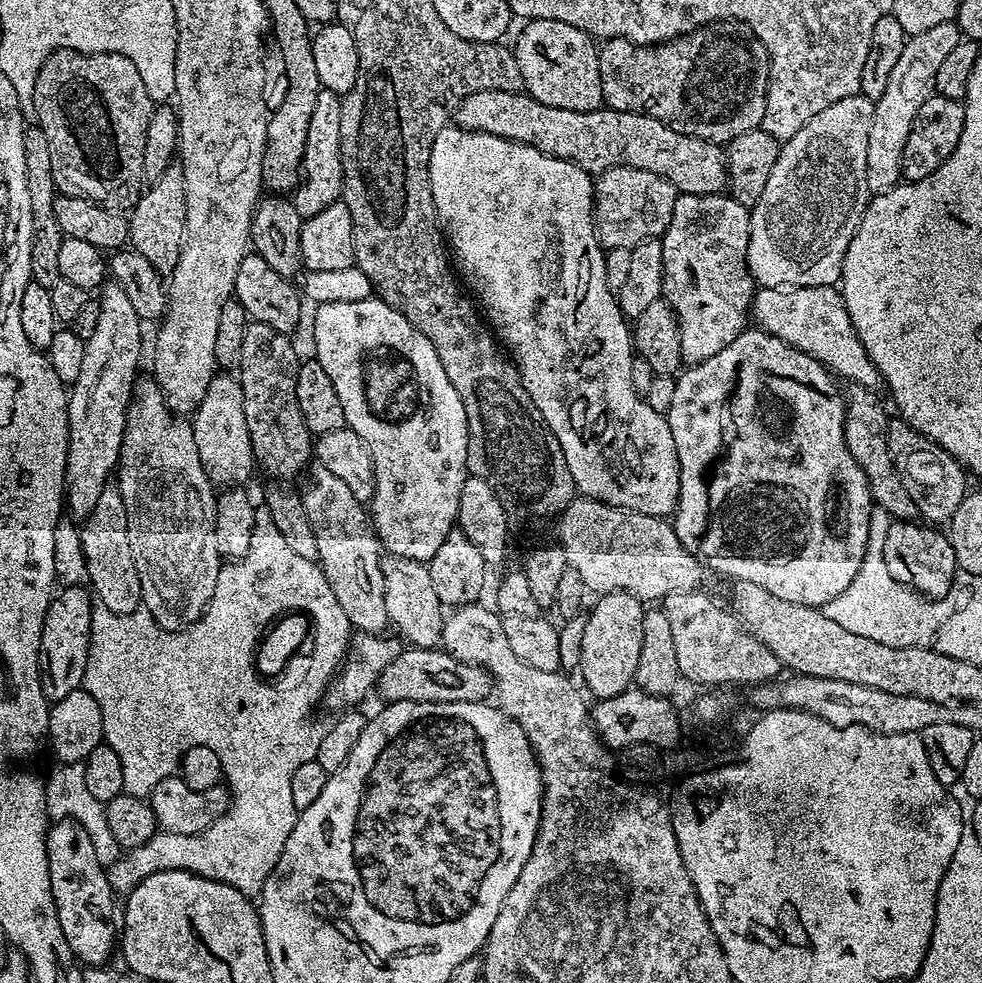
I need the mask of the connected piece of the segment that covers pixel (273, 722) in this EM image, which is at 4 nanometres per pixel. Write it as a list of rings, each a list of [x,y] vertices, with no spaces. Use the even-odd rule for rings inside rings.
[[[263,506],[256,509],[250,550],[227,565],[226,574],[221,574],[218,586],[214,586],[214,594],[204,615],[189,628],[168,632],[158,626],[147,610],[119,616],[103,606],[93,607],[88,639],[90,650],[82,687],[94,698],[102,712],[103,743],[111,746],[121,759],[123,795],[140,799],[147,797],[158,781],[165,780],[179,769],[181,758],[190,746],[210,748],[215,763],[222,766],[230,793],[227,812],[198,835],[165,833],[123,853],[118,862],[112,863],[106,870],[107,880],[115,895],[127,896],[138,882],[144,881],[150,874],[164,869],[181,869],[226,886],[234,886],[234,890],[246,897],[259,897],[299,816],[296,799],[290,795],[290,782],[296,771],[303,768],[306,762],[316,759],[318,754],[322,728],[312,721],[314,713],[308,709],[308,704],[311,701],[317,705],[321,703],[321,697],[348,655],[348,642],[353,635],[352,623],[346,618],[338,598],[334,598],[334,590],[330,590],[330,582],[326,582],[319,563],[301,558],[286,543],[286,538],[282,538],[278,526],[274,526],[267,508]],[[288,604],[300,604],[300,608],[307,608],[316,616],[319,645],[312,663],[312,676],[308,676],[308,689],[313,692],[312,696],[276,696],[276,693],[260,688],[260,684],[252,680],[252,640],[256,640],[260,624],[264,624],[272,612],[288,608]]]

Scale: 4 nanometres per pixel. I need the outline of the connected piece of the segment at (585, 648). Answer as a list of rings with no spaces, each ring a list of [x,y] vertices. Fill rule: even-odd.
[[[605,592],[597,600],[600,601],[587,613],[578,676],[584,679],[583,687],[589,693],[592,691],[596,700],[609,700],[633,687],[638,654],[642,650],[642,618],[646,608],[634,594],[625,592]]]

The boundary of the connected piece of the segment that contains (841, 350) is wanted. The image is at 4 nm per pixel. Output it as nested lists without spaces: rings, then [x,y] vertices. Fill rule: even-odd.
[[[757,287],[752,294],[750,316],[759,331],[769,332],[774,338],[782,338],[782,342],[810,354],[837,377],[844,378],[843,381],[873,390],[881,387],[878,366],[870,362],[870,354],[866,354],[866,346],[862,346],[854,330],[854,322],[850,322],[850,314],[846,314],[846,302],[839,287]]]

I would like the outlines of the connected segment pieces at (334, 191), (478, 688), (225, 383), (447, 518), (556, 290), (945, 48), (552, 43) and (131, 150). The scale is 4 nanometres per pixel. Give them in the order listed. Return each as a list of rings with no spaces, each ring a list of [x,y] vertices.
[[[321,90],[318,102],[314,104],[314,115],[310,118],[310,130],[306,138],[304,170],[300,184],[291,193],[292,205],[298,210],[301,218],[322,214],[326,206],[337,203],[344,194],[344,163],[342,162],[342,110],[341,97],[334,92]]]
[[[405,647],[382,670],[375,691],[384,702],[434,702],[435,704],[475,704],[489,699],[492,678],[476,664],[467,664],[440,648]]]
[[[232,374],[213,376],[206,390],[206,398],[202,398],[195,412],[191,413],[190,423],[194,430],[194,442],[198,445],[198,458],[213,485],[244,486],[252,476],[256,455],[252,453],[246,406],[239,379]]]
[[[369,298],[362,302],[326,302],[319,305],[315,311],[316,317],[312,320],[312,340],[316,343],[314,358],[322,366],[322,370],[326,370],[326,374],[330,374],[330,382],[334,382],[334,390],[337,392],[338,398],[342,398],[342,414],[344,415],[345,425],[352,428],[354,434],[358,434],[358,438],[362,438],[362,442],[366,442],[374,462],[376,489],[370,501],[370,515],[372,517],[372,527],[376,529],[376,536],[380,539],[383,551],[394,556],[405,556],[410,560],[423,560],[425,562],[432,560],[434,554],[438,554],[438,546],[442,546],[442,542],[446,542],[446,534],[450,534],[454,530],[456,515],[458,514],[458,498],[462,498],[462,482],[465,476],[469,475],[468,463],[466,462],[466,454],[468,453],[468,423],[466,422],[466,410],[462,406],[462,398],[458,398],[458,390],[454,390],[454,386],[450,386],[450,378],[446,378],[446,370],[442,370],[442,362],[438,362],[438,354],[434,354],[434,346],[430,342],[430,338],[426,338],[426,334],[419,332],[401,312],[394,310],[386,301],[379,298]]]
[[[449,126],[440,131],[438,138],[434,138],[434,146],[430,150],[430,186],[436,218],[446,237],[447,247],[451,249],[450,256],[454,261],[455,271],[466,288],[468,283],[467,291],[474,297],[479,311],[486,317],[487,323],[494,329],[507,355],[516,365],[522,386],[530,394],[546,426],[558,438],[562,454],[566,458],[566,466],[570,466],[570,474],[576,483],[577,493],[589,500],[600,500],[612,508],[625,508],[627,512],[671,517],[676,511],[680,493],[678,450],[674,450],[674,434],[670,434],[667,415],[650,410],[644,398],[631,389],[630,368],[634,357],[632,333],[629,321],[620,309],[617,293],[610,291],[606,282],[606,252],[600,246],[600,240],[596,237],[596,223],[592,221],[593,177],[578,166],[562,158],[542,154],[528,144],[515,144],[512,140],[503,140],[485,132],[465,132],[459,126]]]
[[[942,22],[942,26],[933,26],[923,34],[914,34],[905,39],[898,63],[886,81],[886,90],[882,98],[874,102],[874,118],[870,122],[870,138],[866,142],[866,182],[869,193],[885,192],[901,183],[902,149],[906,146],[906,138],[910,138],[914,114],[918,114],[926,98],[934,95],[938,66],[961,39],[960,28],[954,22]]]
[[[530,20],[523,27],[520,37],[517,38],[516,44],[514,43],[518,70],[524,79],[523,91],[546,106],[558,106],[562,110],[589,112],[604,104],[602,78],[598,70],[598,48],[593,37],[566,22],[554,22],[553,20]]]
[[[69,48],[56,49],[56,51],[49,54],[46,62],[42,62],[42,66],[38,70],[38,78],[34,82],[34,111],[36,112],[35,123],[42,130],[42,134],[46,134],[46,143],[50,146],[50,166],[54,170],[57,181],[63,187],[64,184],[68,187],[65,189],[87,196],[89,200],[102,205],[103,208],[131,210],[136,205],[140,193],[146,187],[144,151],[146,150],[146,130],[150,126],[154,102],[146,90],[146,82],[142,82],[142,74],[138,74],[138,66],[134,66],[134,62],[130,62],[130,58],[126,58],[122,54],[114,54],[113,52],[79,52]]]

